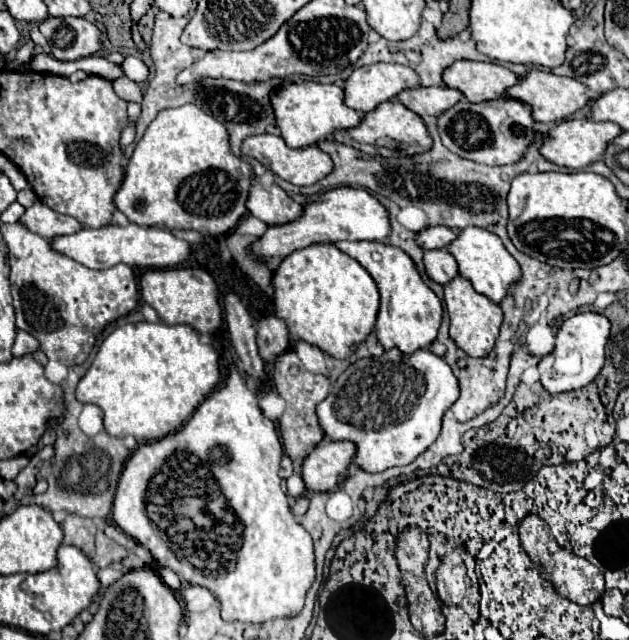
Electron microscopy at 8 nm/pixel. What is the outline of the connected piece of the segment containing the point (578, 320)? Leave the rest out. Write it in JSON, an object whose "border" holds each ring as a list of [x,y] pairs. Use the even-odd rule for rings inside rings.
{"border":[[[582,312],[564,320],[564,324],[556,334],[554,352],[544,356],[538,364],[542,386],[548,392],[570,392],[588,386],[604,366],[608,336],[610,336],[610,320],[598,312]]]}

